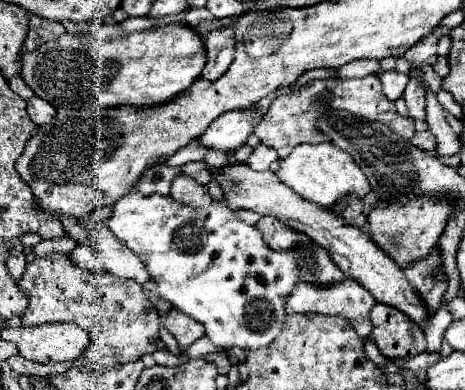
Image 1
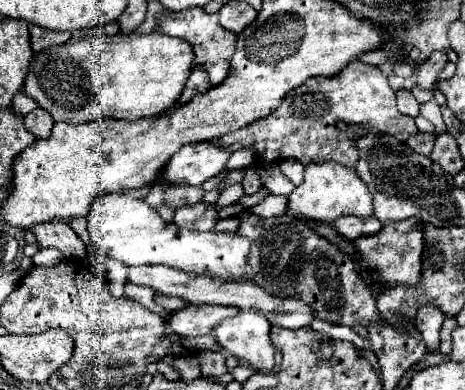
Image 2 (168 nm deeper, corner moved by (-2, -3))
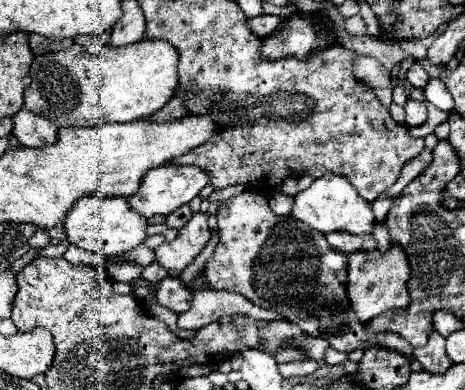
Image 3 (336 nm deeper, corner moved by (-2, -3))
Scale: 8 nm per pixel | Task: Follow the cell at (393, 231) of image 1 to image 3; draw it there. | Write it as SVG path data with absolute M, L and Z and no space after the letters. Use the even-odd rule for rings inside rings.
M388 248L386 254L374 252L354 252L348 256L348 282L346 292L352 304L352 310L358 316L358 322L368 324L372 318L380 316L390 308L406 308L410 294L408 294L408 258L400 248Z

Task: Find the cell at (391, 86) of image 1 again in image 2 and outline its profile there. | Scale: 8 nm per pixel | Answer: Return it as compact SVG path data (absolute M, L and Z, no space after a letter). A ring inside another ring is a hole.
M398 90L396 92L396 106L398 106L398 110L402 112L402 114L408 114L408 116L418 116L418 102L416 102L416 98L412 96L412 92L410 90Z

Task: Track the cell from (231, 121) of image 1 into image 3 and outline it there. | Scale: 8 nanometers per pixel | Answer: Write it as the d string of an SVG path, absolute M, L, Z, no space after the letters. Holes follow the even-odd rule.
M164 164L164 166L152 168L146 172L146 176L140 182L138 192L128 198L128 204L132 210L142 214L144 218L168 216L174 210L178 210L180 206L188 204L192 198L196 198L206 184L208 184L208 176L204 176L204 172L200 172L200 168L192 168L192 166L176 168L174 164Z

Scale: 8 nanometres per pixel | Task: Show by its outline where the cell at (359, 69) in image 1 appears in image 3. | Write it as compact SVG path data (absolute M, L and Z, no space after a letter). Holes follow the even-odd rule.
M414 64L414 66L406 72L406 80L408 80L414 88L424 90L426 84L428 84L428 80L430 80L430 76L428 76L428 72L426 72L420 64Z

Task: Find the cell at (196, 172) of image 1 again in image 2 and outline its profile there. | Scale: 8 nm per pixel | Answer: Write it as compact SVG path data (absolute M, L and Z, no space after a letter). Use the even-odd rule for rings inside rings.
M170 184L166 190L164 200L168 200L168 206L174 210L180 208L180 204L196 204L204 198L204 188L202 186L190 186L190 184Z

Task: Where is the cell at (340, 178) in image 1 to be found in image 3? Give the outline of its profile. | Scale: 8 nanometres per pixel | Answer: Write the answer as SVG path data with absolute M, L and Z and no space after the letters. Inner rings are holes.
M324 174L322 178L314 180L312 186L302 190L294 198L292 216L322 234L350 232L350 234L362 236L362 234L370 234L374 230L372 204L364 204L364 200L360 200L360 194L356 192L356 188L352 188L352 184L348 184L348 180L344 180L344 176L336 176L336 174Z

